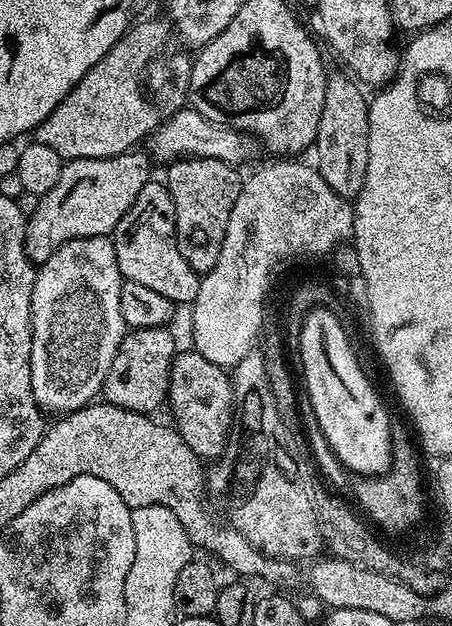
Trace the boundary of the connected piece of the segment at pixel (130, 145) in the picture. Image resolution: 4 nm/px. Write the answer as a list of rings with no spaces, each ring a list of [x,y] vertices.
[[[141,18],[135,25],[129,27],[127,33],[114,44],[110,53],[90,69],[70,89],[70,93],[42,121],[34,132],[35,142],[50,145],[54,153],[58,153],[66,161],[69,159],[109,159],[115,155],[123,155],[147,140],[152,132],[157,131],[174,113],[185,110],[188,103],[188,86],[192,72],[192,59],[184,56],[183,50],[172,51],[168,44],[169,24],[163,18]]]

